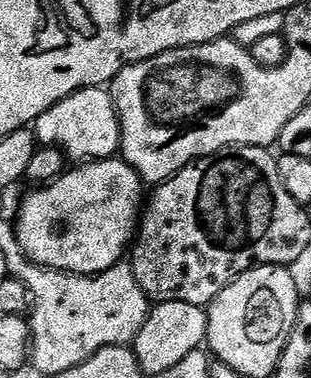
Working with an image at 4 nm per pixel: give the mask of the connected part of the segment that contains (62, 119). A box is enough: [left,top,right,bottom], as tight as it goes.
[34,87,120,161]

